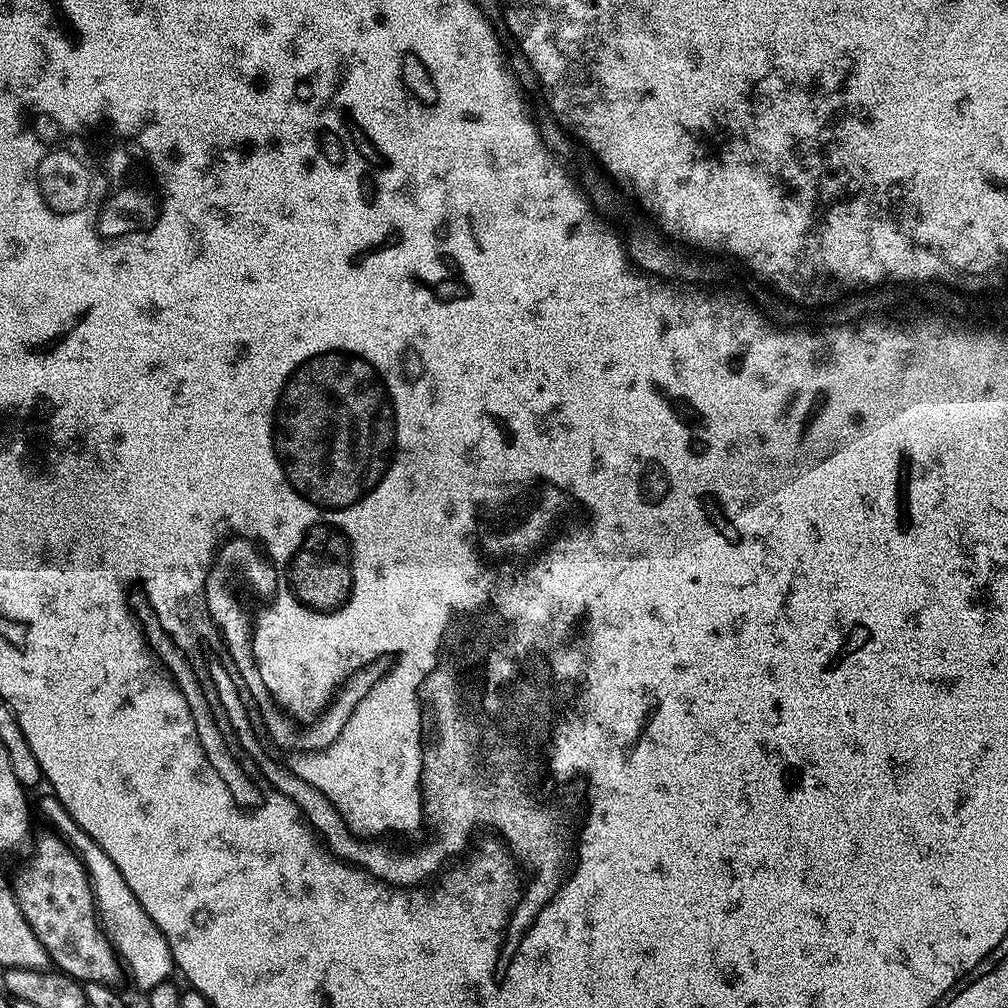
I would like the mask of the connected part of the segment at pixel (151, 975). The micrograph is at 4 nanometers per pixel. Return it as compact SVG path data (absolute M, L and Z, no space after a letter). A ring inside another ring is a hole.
M48 794L41 798L38 812L39 815L40 812L44 815L45 822L52 827L49 829L55 835L61 836L76 851L76 855L80 857L84 868L88 871L101 925L115 948L121 965L126 969L127 975L128 972L132 975L133 982L141 988L144 994L149 994L156 987L171 981L174 976L174 965L170 942L166 942L154 918L150 918L150 914L142 910L134 890L126 886L126 878L122 878L122 870L118 870L118 866L110 862L110 854L106 854L106 850L102 850L102 846L98 846L98 842L94 842L94 838L90 838L86 830L82 830L73 822L71 814L64 809L62 802L55 794Z

